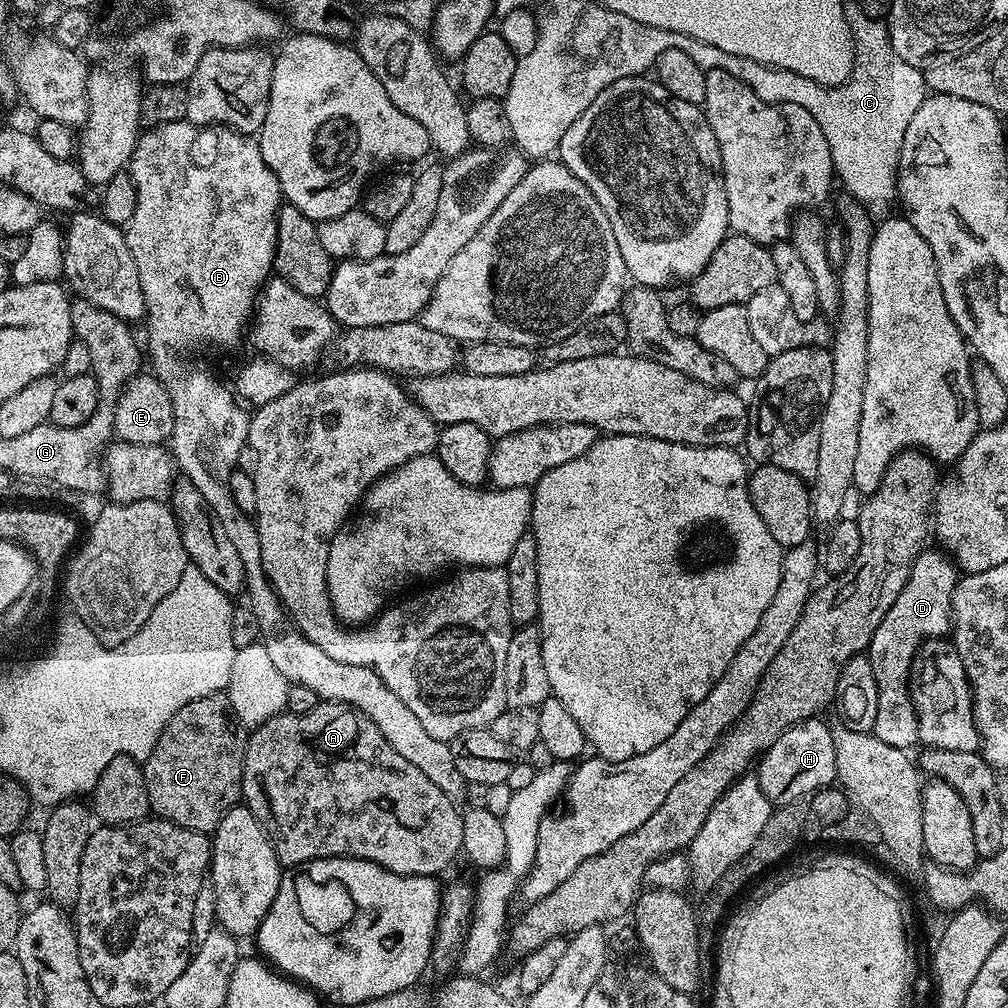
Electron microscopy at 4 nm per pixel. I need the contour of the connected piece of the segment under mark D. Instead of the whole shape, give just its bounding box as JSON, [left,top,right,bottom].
[866,550,958,750]

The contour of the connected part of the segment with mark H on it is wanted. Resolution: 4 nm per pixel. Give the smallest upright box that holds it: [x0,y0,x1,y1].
[758,718,836,806]

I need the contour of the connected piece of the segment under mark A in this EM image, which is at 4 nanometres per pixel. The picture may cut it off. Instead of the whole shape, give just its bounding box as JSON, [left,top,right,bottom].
[242,702,464,877]

